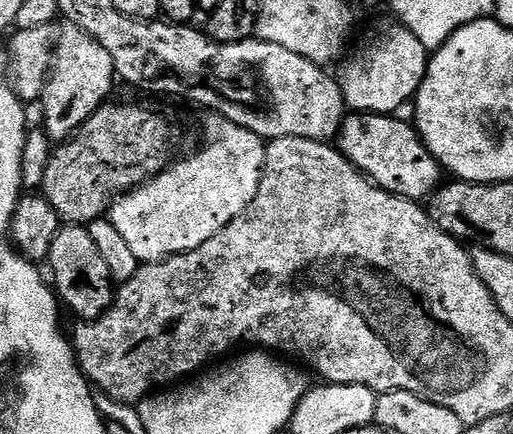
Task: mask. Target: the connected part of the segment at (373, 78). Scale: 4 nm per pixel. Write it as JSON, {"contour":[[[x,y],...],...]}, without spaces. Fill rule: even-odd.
{"contour":[[[393,25],[383,34],[376,35],[359,54],[351,53],[343,57],[337,67],[336,79],[342,89],[345,105],[351,111],[393,115],[418,92],[426,75],[428,51],[420,40],[416,40],[416,36],[412,36],[412,32],[408,32],[406,26]]]}

